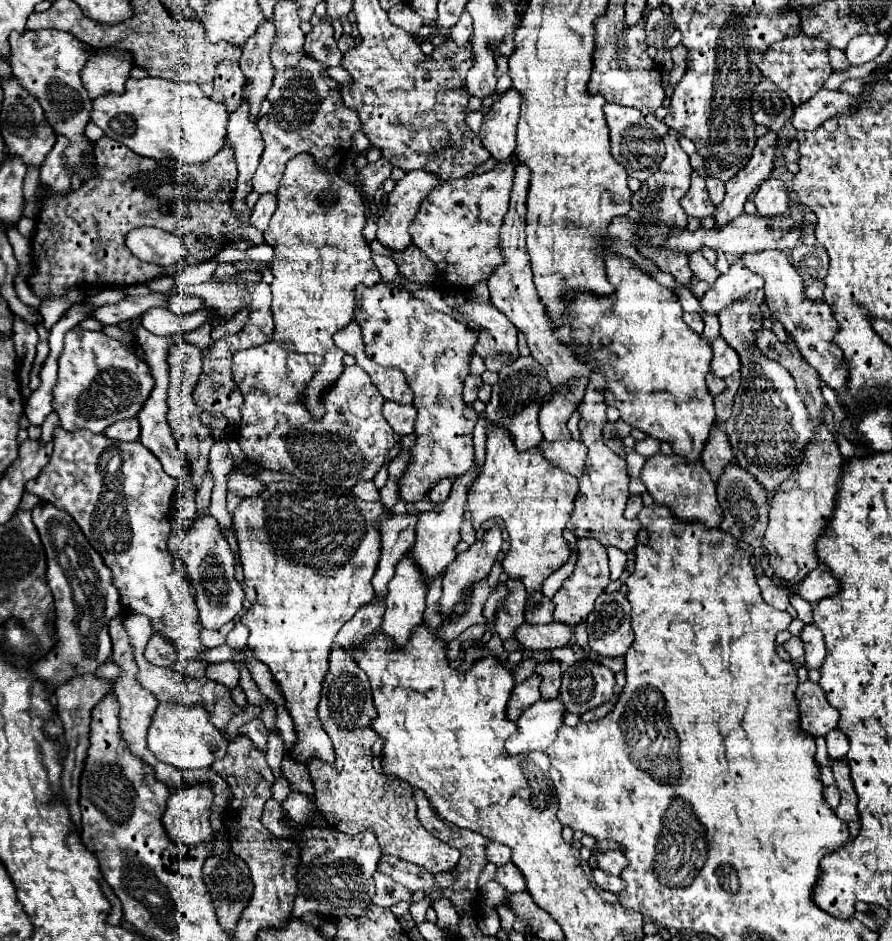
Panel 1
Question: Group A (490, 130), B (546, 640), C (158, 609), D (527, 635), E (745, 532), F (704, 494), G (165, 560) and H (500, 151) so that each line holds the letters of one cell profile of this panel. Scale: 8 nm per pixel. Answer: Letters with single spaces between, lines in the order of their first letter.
A H
B D
C G
E
F

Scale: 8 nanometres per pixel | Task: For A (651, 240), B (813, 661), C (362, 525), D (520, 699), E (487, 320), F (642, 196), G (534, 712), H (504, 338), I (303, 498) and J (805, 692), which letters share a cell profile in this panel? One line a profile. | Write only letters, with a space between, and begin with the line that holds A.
A F
B
C I
D
E H
G
J

